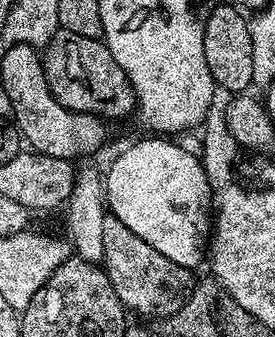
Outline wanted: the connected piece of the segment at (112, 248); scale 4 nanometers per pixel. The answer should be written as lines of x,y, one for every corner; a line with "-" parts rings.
111,213
105,214
102,221
102,245
102,266
125,312
132,314
133,311
136,315
159,321
170,318
178,313
178,309
182,309
182,305
186,305
198,282
197,276
192,276
191,266
170,261
170,257
162,257
158,249
146,245
138,233
130,233
130,229
126,229
126,225
122,225
122,221
118,221
118,217

